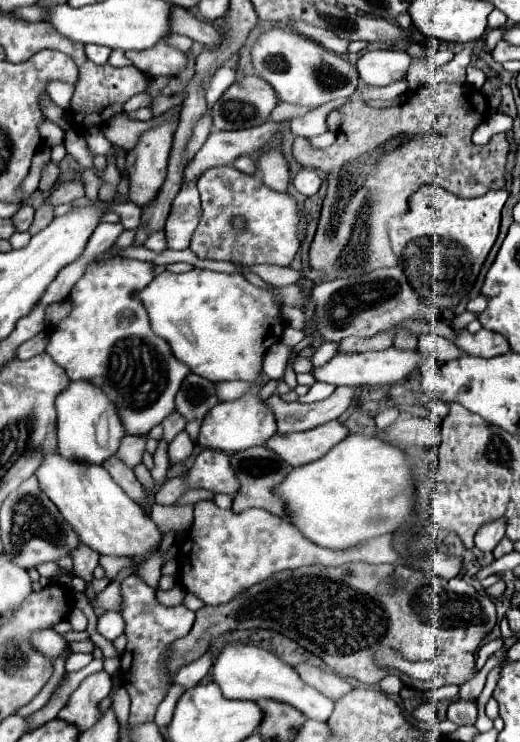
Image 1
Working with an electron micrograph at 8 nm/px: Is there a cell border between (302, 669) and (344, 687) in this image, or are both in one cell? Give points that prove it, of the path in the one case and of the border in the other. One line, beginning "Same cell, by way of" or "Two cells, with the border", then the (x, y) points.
Same cell, by way of (323, 686)

